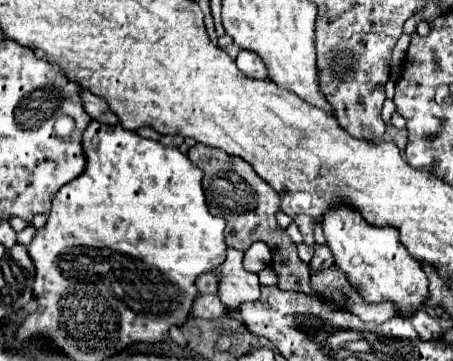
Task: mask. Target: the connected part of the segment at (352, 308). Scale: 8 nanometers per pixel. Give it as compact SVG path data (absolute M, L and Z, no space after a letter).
M390 301L367 305L356 303L348 305L348 311L364 322L375 323L383 323L397 314L396 304Z

